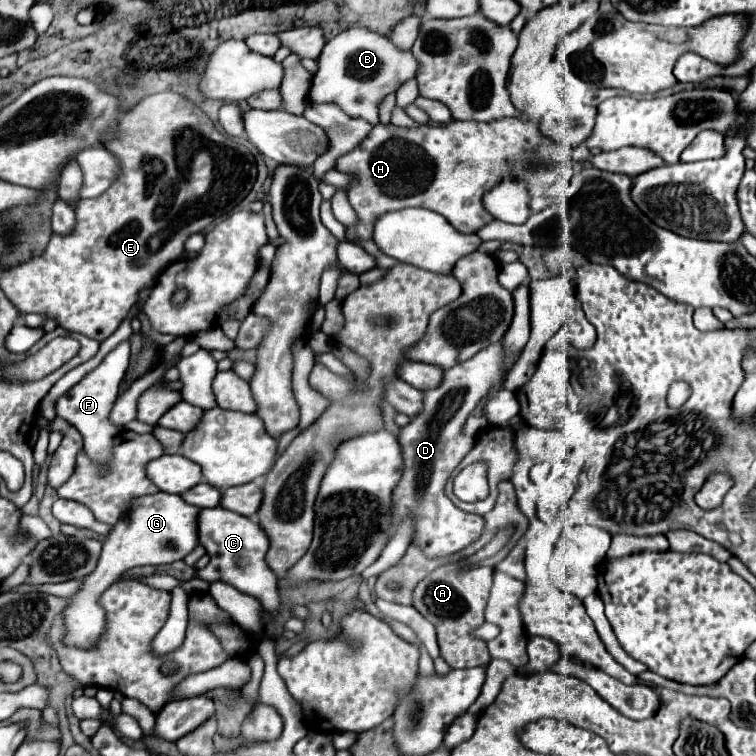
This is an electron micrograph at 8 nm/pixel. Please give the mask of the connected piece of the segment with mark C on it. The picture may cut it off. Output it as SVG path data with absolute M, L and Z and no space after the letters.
M219 506L205 508L199 512L199 544L211 556L211 570L197 570L197 578L203 578L207 582L221 580L225 584L231 584L243 594L251 594L253 598L257 598L273 616L277 615L280 606L277 576L265 564L269 540L257 522Z

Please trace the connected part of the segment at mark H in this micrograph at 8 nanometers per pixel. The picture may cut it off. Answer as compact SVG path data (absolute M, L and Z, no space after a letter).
M503 118L497 122L461 122L453 120L447 126L419 126L419 128L399 128L393 124L377 124L371 134L351 152L343 154L335 168L343 174L353 176L347 197L352 208L356 212L358 222L347 230L345 238L351 242L371 240L373 226L379 216L403 210L403 208L427 208L433 212L439 212L445 216L445 220L463 234L475 234L479 228L483 228L487 222L491 222L491 214L483 210L483 194L487 190L493 190L495 184L503 182L503 178L519 178L521 182L527 182L531 196L541 196L545 188L551 184L549 180L535 180L529 178L525 168L535 162L541 162L545 156L549 157L550 151L554 151L554 142L543 138L539 128L535 124L521 122L517 118Z

